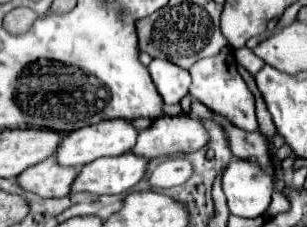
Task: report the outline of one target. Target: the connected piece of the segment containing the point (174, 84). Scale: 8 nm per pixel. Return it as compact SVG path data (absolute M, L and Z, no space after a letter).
M152 60L148 70L160 96L164 98L164 104L178 104L188 94L190 88L188 70L176 64L168 64L168 60Z

